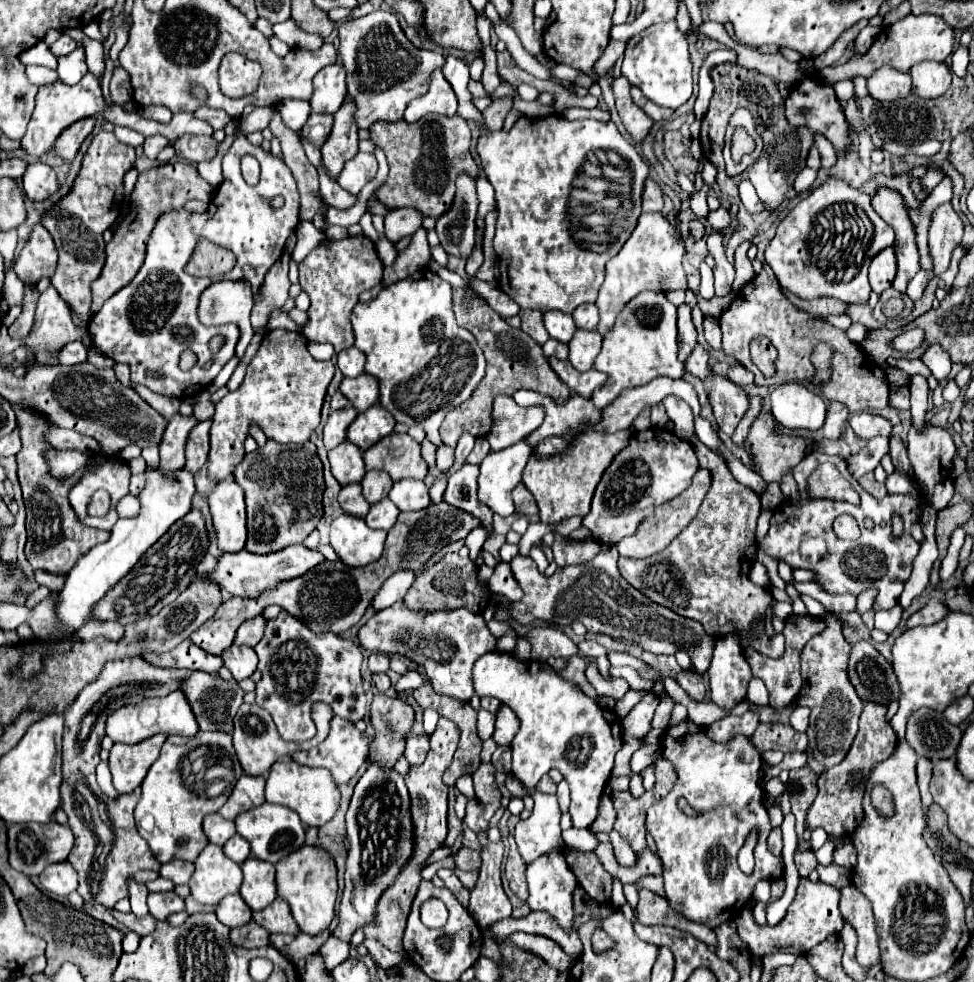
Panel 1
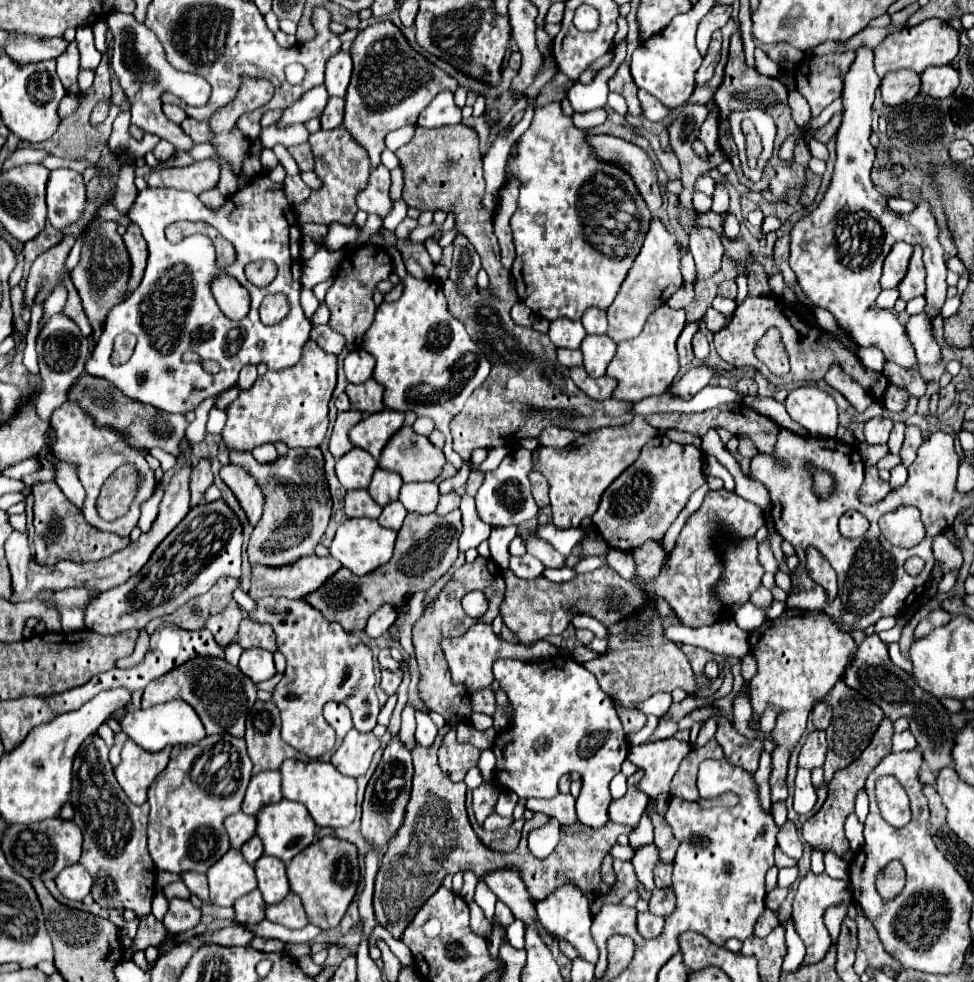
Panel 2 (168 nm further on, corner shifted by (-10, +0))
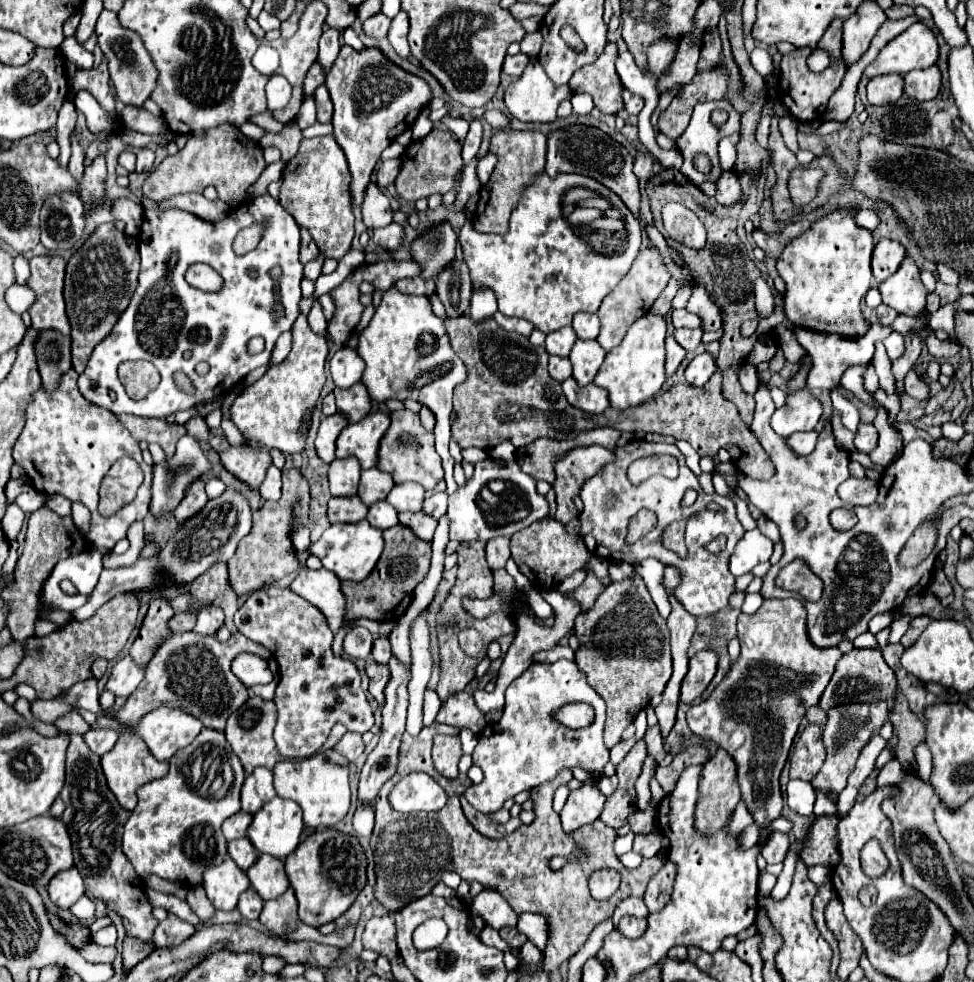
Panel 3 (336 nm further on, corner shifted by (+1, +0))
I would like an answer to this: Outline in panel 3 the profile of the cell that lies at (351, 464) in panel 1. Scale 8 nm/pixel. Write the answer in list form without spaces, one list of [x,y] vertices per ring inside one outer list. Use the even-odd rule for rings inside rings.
[[[356,458],[334,460],[328,470],[332,496],[354,496],[358,490],[360,472],[362,468],[360,462],[356,462]]]

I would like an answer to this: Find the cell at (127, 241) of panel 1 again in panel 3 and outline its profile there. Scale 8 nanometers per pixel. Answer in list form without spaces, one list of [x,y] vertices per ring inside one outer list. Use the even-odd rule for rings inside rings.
[[[224,124],[212,130],[198,130],[188,134],[188,144],[184,146],[184,150],[174,156],[166,156],[160,166],[152,174],[148,174],[144,194],[160,202],[186,192],[202,194],[202,190],[212,184],[220,200],[244,200],[246,190],[260,178],[264,168],[266,162],[262,156],[262,146],[256,140],[248,140],[232,124]]]

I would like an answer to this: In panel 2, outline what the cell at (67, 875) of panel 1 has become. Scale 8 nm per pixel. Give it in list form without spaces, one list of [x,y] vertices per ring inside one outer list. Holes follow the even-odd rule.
[[[73,864],[73,866],[67,866],[59,872],[59,876],[55,878],[55,884],[59,888],[59,892],[69,898],[69,900],[83,900],[89,890],[91,890],[91,876],[89,872],[81,866],[81,864]]]

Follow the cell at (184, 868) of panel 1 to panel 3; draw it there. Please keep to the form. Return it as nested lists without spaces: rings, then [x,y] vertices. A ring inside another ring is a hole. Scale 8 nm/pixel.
[[[202,886],[190,888],[186,902],[190,904],[190,908],[194,910],[194,914],[196,914],[202,922],[206,922],[206,920],[210,920],[210,918],[214,916],[214,906],[212,906],[210,900],[206,898],[206,892],[204,892]]]

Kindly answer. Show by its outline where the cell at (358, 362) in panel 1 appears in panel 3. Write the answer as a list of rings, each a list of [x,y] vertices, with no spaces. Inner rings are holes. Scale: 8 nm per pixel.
[[[340,348],[330,360],[332,380],[338,388],[350,388],[360,382],[364,372],[364,360],[352,348]]]

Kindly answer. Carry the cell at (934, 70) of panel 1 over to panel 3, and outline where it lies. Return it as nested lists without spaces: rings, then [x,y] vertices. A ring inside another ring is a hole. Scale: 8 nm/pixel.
[[[932,66],[928,70],[912,70],[904,74],[904,94],[912,100],[932,100],[940,90],[940,70]]]

